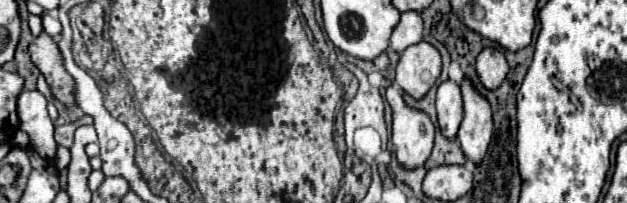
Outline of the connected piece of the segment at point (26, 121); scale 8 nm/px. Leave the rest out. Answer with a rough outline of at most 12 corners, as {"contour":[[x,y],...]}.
{"contour":[[39,89],[17,99],[19,129],[31,149],[53,159],[57,143]]}

